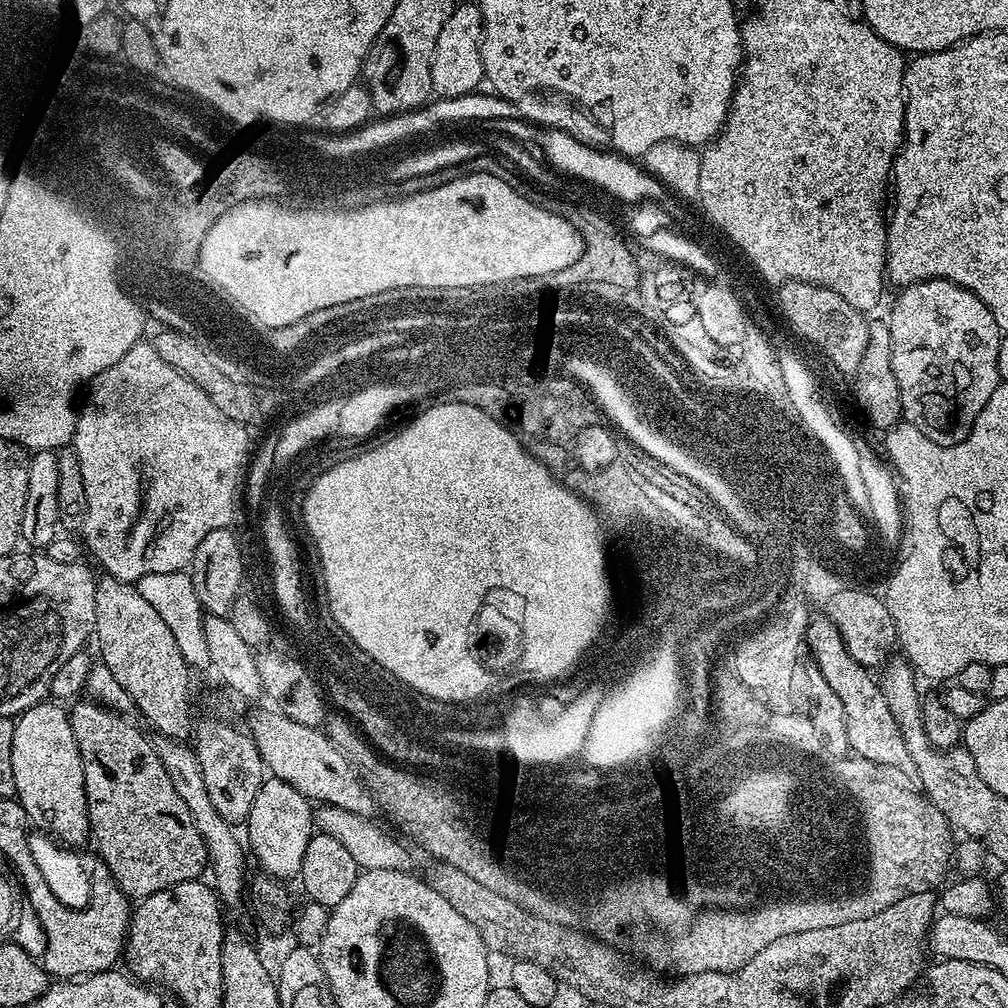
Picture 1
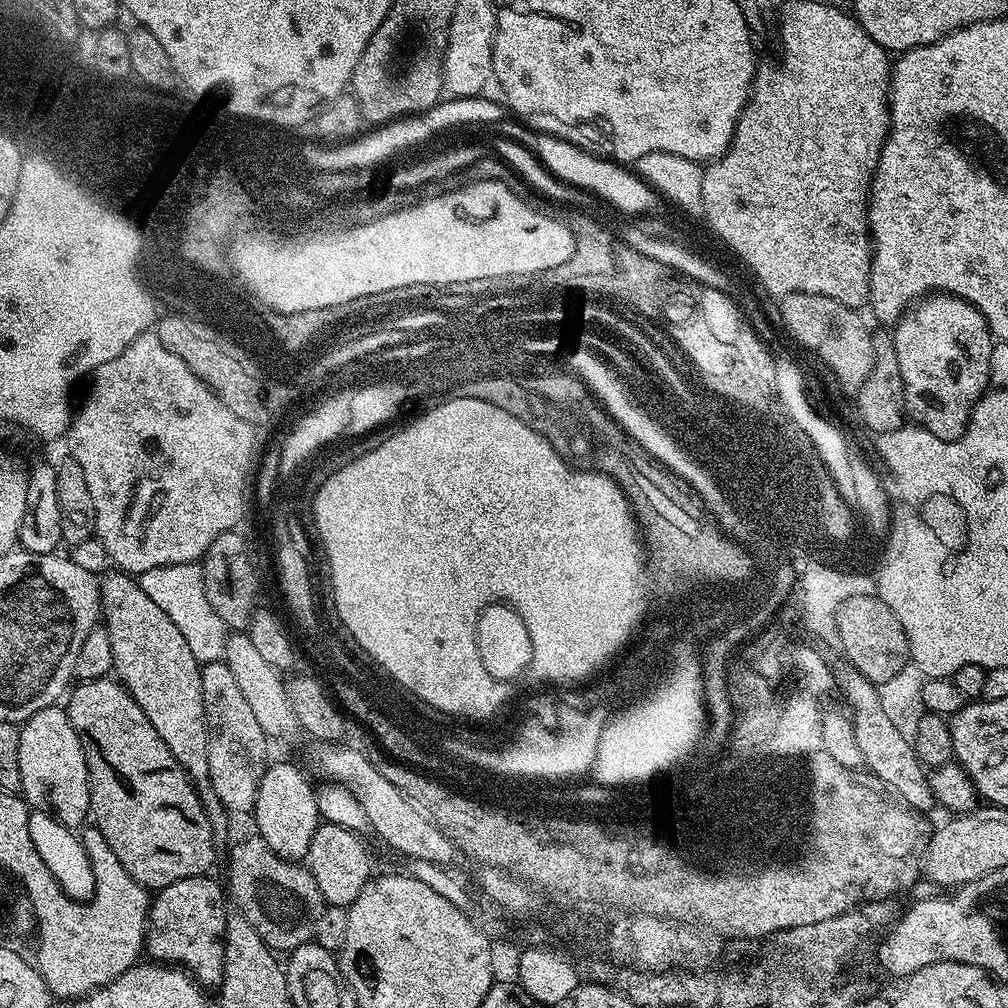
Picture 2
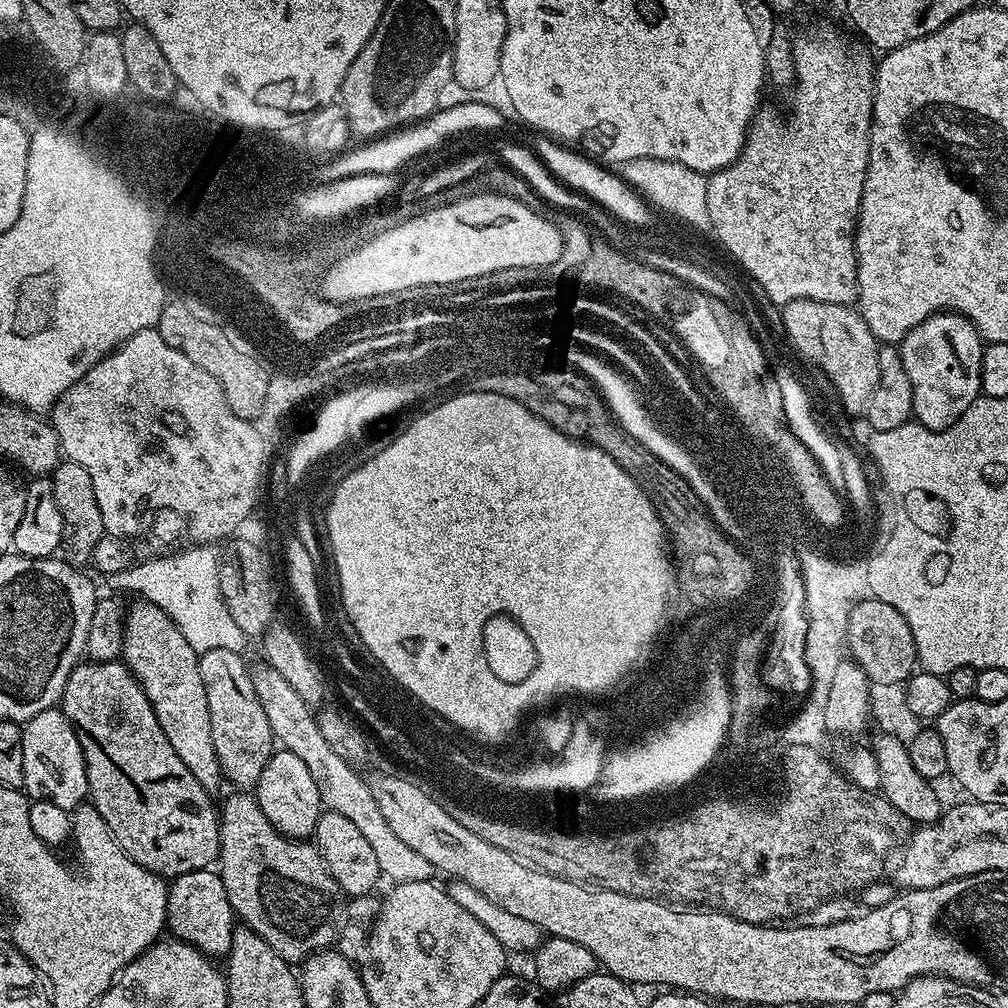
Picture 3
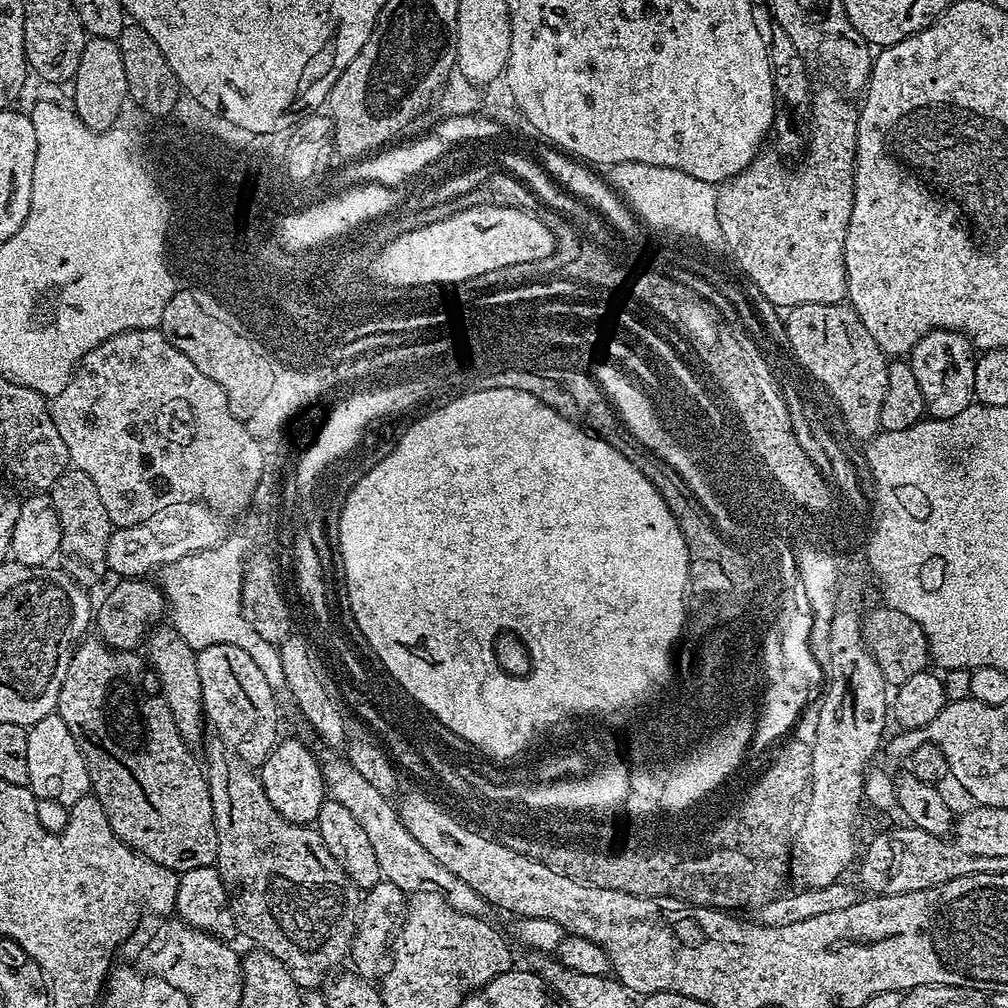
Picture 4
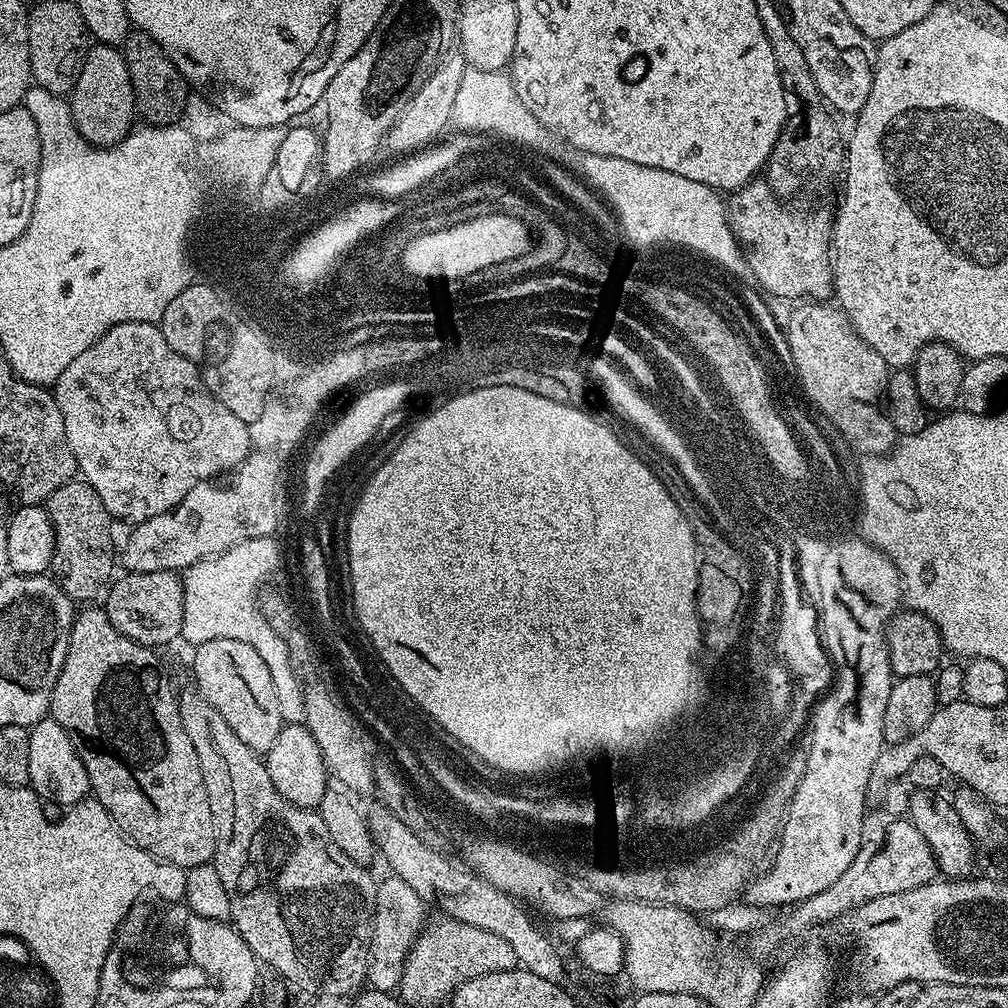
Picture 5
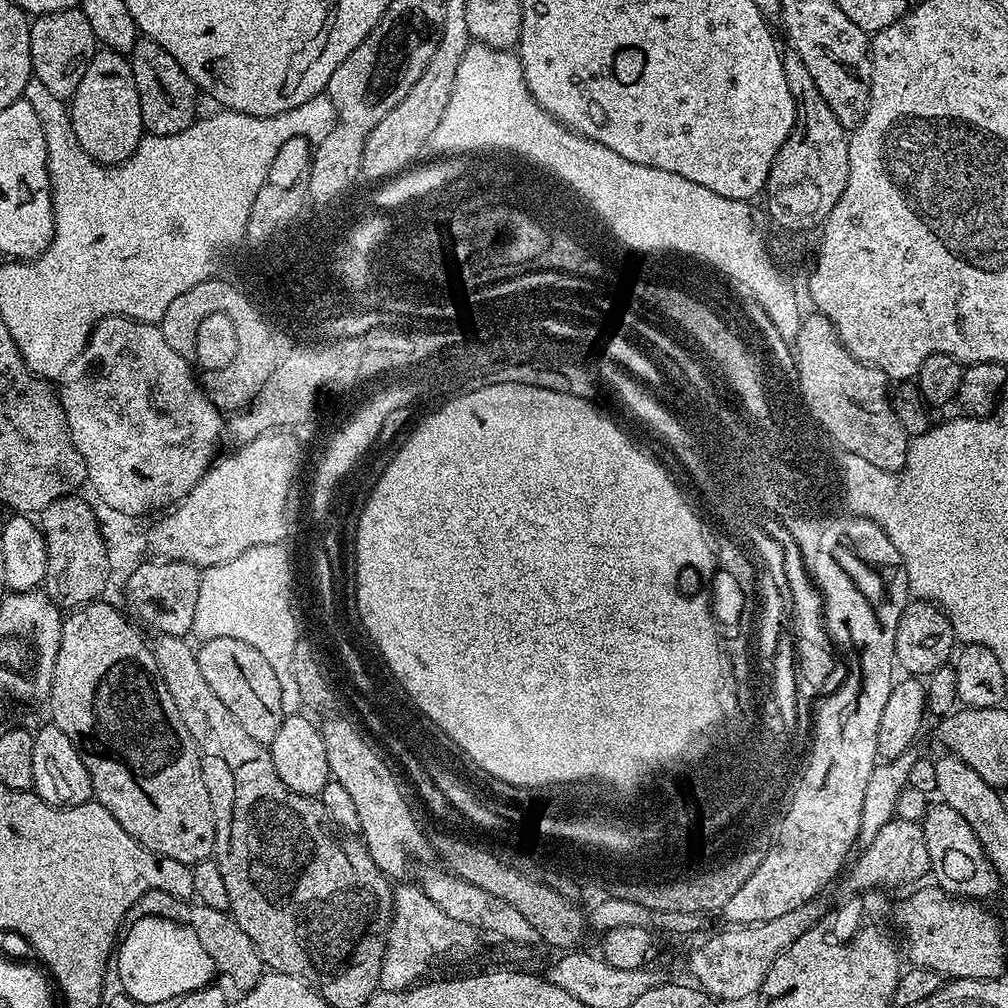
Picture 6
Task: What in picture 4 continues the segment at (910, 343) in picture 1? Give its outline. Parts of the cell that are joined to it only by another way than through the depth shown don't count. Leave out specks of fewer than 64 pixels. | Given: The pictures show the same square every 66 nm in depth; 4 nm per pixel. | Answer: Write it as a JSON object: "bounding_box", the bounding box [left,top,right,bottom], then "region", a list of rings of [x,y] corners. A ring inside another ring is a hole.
{"bounding_box":[910,328,977,420],"region":[[[935,328],[933,332],[926,333],[912,347],[910,363],[914,370],[914,378],[918,378],[918,390],[922,392],[924,399],[924,411],[931,419],[949,420],[954,418],[954,414],[962,414],[962,410],[966,410],[968,405],[973,403],[972,390],[974,388],[976,358],[977,353],[974,351],[972,343],[961,332],[946,330],[945,328]]]}

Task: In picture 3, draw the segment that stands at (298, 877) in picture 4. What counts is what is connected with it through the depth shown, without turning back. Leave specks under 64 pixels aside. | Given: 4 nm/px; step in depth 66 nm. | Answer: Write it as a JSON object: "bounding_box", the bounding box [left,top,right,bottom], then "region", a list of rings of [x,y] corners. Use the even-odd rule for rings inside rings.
{"bounding_box":[218,790,342,965],"region":[[[236,790],[233,793],[233,796],[225,802],[224,808],[222,804],[218,812],[220,818],[218,871],[222,878],[222,886],[226,886],[226,898],[230,898],[233,913],[239,917],[244,926],[257,932],[290,965],[299,965],[315,952],[331,949],[337,943],[336,903],[342,900],[340,887],[338,882],[334,882],[315,843],[307,839],[293,840],[290,836],[283,836],[270,822],[270,818],[262,814],[255,795],[244,790]]]}

